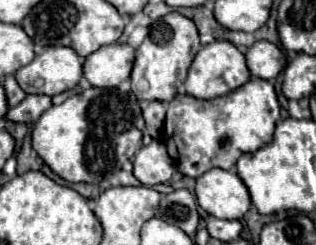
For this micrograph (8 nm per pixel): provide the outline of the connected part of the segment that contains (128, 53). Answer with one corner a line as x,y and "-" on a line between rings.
109,44
101,46
97,52
85,58
83,72
91,86
97,88
117,88
129,78
133,68
135,48
129,44

